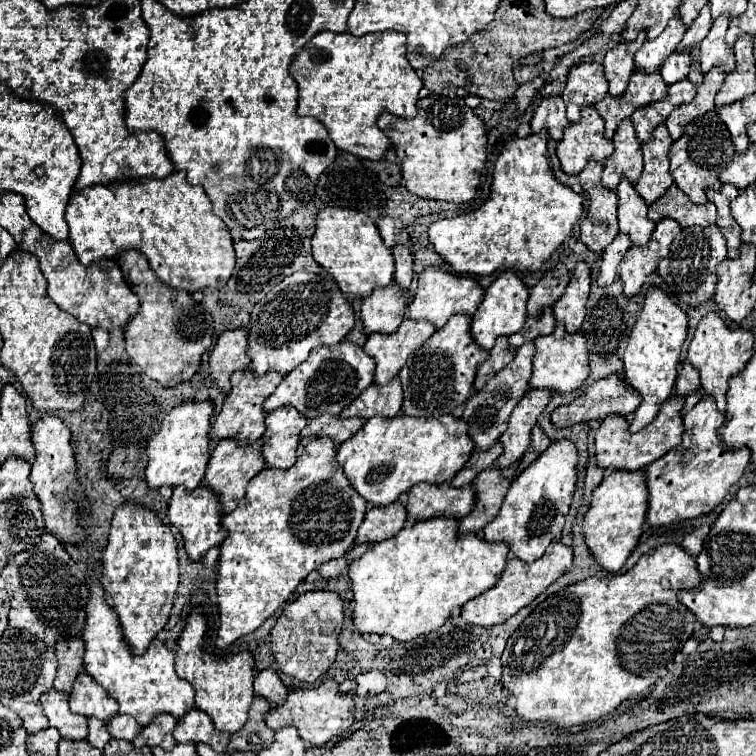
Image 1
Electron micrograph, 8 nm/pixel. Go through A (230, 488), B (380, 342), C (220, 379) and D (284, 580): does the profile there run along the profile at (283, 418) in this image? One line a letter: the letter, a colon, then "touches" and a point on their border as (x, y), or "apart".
A: touches (260, 453)
B: apart
C: apart
D: touches (291, 466)

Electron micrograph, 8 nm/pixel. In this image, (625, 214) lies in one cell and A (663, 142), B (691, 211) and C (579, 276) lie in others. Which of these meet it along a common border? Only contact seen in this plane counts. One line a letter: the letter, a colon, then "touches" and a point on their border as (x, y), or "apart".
A: touches (640, 195)
B: touches (648, 217)
C: apart

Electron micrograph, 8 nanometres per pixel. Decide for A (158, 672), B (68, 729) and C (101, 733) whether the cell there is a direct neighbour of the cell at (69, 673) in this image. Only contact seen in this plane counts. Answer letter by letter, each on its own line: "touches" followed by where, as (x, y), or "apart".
A: touches (83, 653)
B: touches (60, 691)
C: apart

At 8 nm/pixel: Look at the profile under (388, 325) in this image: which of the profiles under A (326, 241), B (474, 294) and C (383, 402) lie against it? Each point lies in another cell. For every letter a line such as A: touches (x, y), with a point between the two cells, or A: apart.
A: touches (378, 288)
B: touches (406, 308)
C: apart

